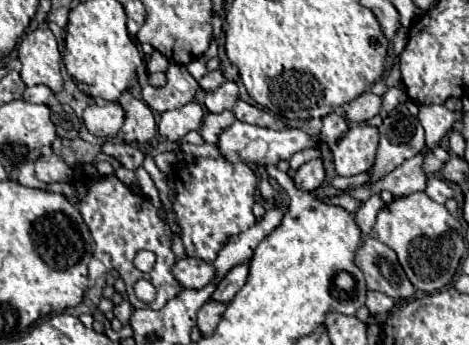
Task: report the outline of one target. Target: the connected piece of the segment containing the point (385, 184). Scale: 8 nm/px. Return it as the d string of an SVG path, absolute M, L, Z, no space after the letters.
M422 153L408 159L400 167L396 167L390 175L386 175L384 179L380 179L372 187L366 185L366 187L358 187L356 191L346 191L346 193L358 201L366 201L370 195L380 193L384 189L390 191L394 197L404 197L404 195L410 195L416 191L424 191L428 177L424 175L420 165L422 165Z

